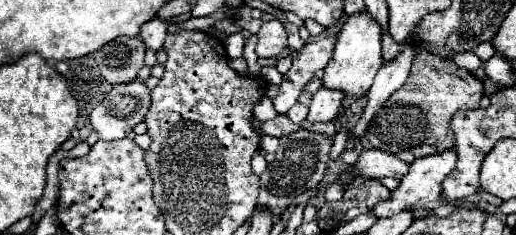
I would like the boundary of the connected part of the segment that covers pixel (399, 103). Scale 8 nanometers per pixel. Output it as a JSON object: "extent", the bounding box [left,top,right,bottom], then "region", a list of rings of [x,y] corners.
{"extent":[366,51,484,157],"region":[[[420,51],[412,63],[412,71],[404,87],[400,87],[378,111],[366,137],[372,147],[386,153],[410,151],[414,157],[436,155],[454,149],[454,133],[450,129],[452,115],[460,109],[480,107],[484,83],[454,61],[440,59],[428,51]]]}

